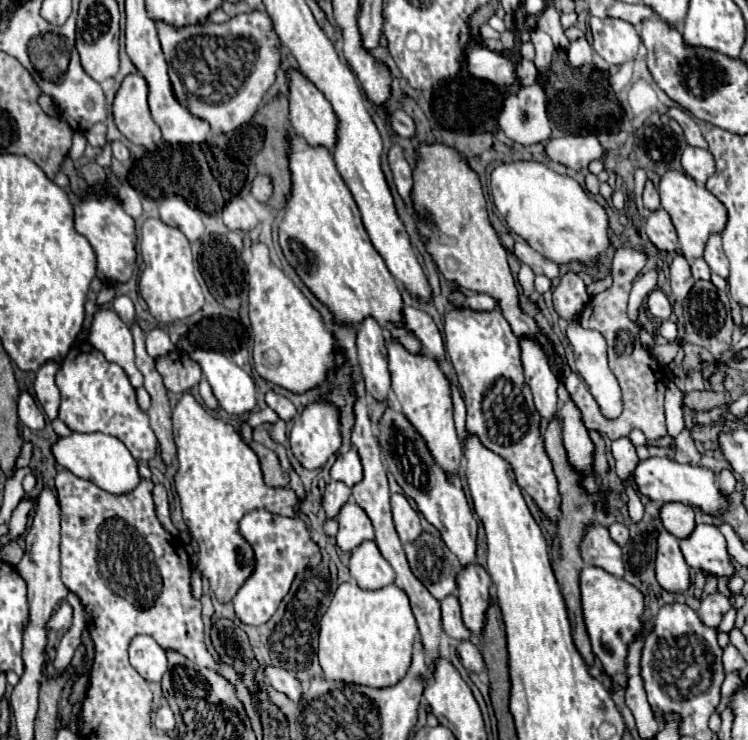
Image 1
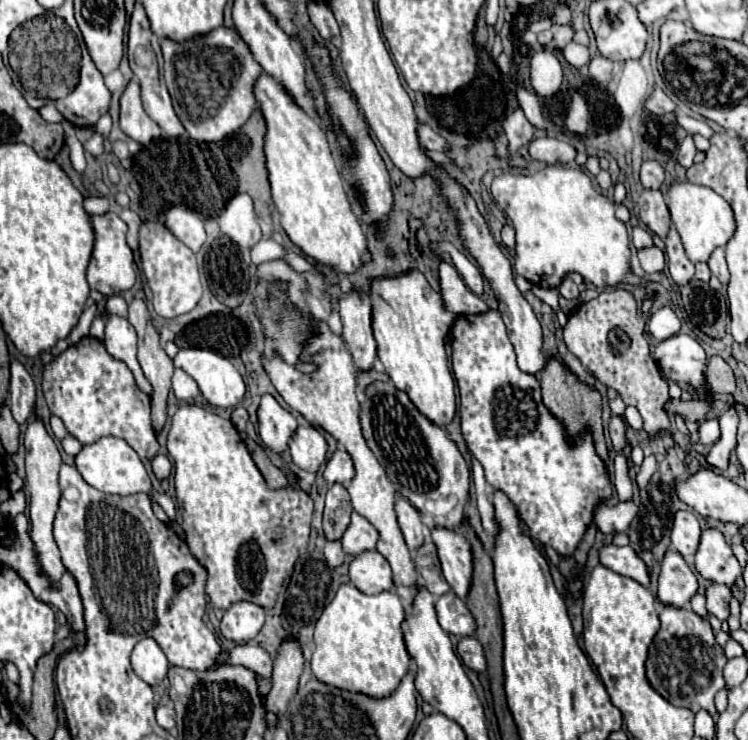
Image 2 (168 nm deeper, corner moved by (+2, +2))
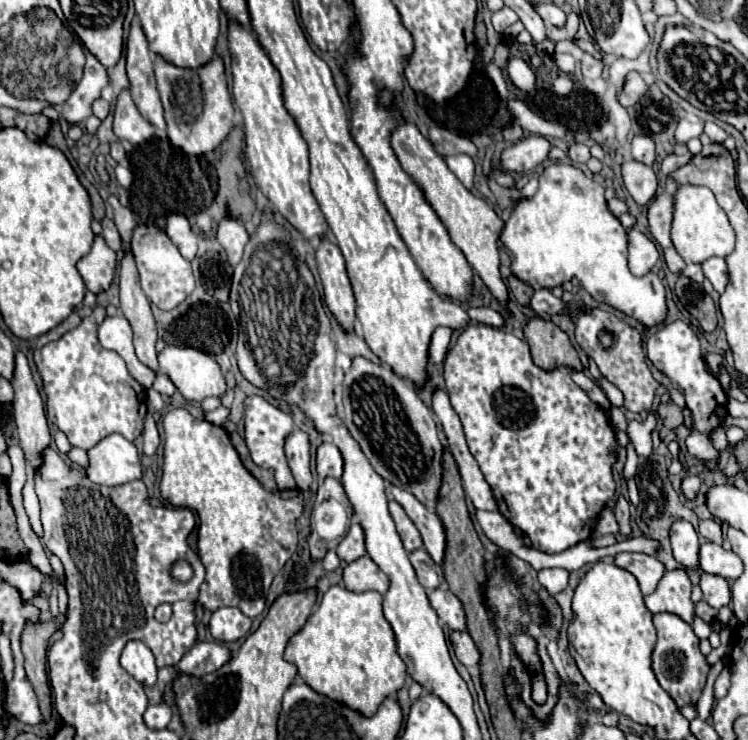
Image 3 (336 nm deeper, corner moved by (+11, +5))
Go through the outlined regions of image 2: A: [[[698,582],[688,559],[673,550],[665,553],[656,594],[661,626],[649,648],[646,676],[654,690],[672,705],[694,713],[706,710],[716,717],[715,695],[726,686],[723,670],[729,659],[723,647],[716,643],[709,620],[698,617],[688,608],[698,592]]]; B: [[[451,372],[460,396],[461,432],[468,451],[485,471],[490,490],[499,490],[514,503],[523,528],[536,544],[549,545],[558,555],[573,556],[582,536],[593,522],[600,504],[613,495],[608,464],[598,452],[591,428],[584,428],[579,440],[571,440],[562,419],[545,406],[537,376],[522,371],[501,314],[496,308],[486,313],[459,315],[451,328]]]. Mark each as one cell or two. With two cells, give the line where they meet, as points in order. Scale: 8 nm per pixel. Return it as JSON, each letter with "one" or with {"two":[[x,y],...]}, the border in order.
{"A":{"two":[[660,606],[674,606],[687,607]]},"B":"one"}

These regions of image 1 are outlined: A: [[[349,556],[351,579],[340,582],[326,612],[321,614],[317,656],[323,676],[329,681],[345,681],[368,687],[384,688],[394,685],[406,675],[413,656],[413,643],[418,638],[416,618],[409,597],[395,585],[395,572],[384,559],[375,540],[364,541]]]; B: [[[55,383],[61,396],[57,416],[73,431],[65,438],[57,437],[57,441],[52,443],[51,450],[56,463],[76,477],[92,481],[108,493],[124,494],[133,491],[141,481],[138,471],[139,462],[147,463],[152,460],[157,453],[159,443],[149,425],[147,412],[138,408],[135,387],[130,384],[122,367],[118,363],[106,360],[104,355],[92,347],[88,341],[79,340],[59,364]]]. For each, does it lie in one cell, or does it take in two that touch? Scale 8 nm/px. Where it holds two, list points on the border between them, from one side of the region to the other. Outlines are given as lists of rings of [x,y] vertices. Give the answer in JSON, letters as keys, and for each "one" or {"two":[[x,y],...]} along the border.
{"A":{"two":[[351,579],[366,589],[379,588],[391,583],[394,584]]},"B":{"two":[[73,432],[99,431],[111,434],[125,446],[138,462]]}}

